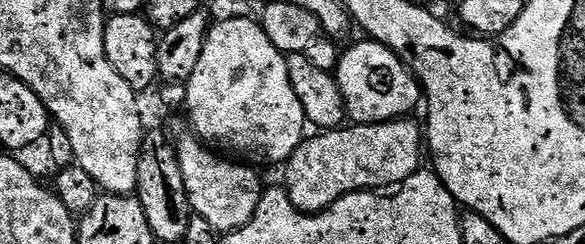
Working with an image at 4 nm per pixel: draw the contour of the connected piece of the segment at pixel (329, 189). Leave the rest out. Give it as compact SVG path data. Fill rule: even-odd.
M411 118L387 120L383 124L357 124L341 128L320 131L319 136L304 139L290 159L286 161L287 181L285 187L287 196L293 206L300 212L322 212L342 196L351 192L370 192L372 190L387 190L392 186L401 186L415 172L420 171L419 155L425 152L425 132L411 121Z

